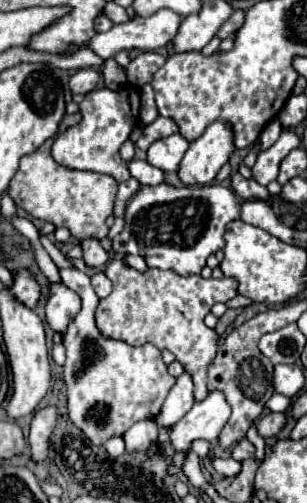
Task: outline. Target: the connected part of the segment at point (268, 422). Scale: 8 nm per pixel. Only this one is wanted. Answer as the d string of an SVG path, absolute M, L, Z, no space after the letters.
M267 413L259 419L257 431L261 437L273 437L287 425L287 413Z

